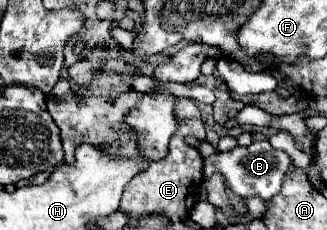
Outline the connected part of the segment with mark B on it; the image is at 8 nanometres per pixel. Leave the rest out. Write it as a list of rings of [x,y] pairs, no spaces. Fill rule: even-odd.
[[[255,141],[249,147],[235,147],[229,153],[215,153],[215,167],[227,179],[231,191],[241,199],[257,195],[267,201],[281,191],[281,181],[289,167],[289,155],[273,149],[269,141]]]

